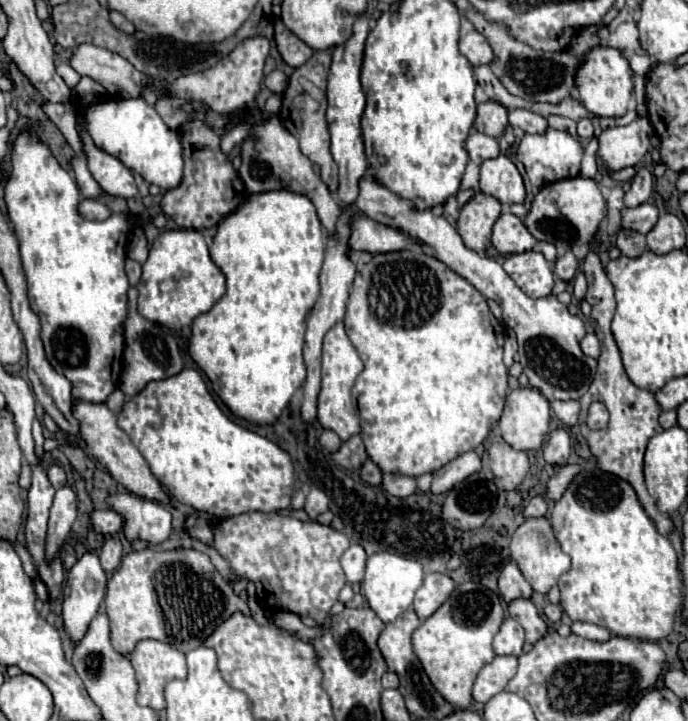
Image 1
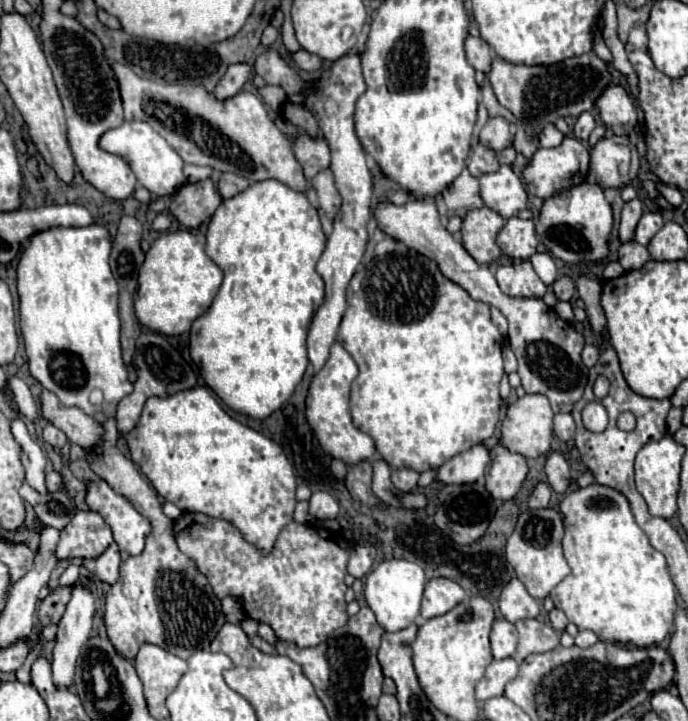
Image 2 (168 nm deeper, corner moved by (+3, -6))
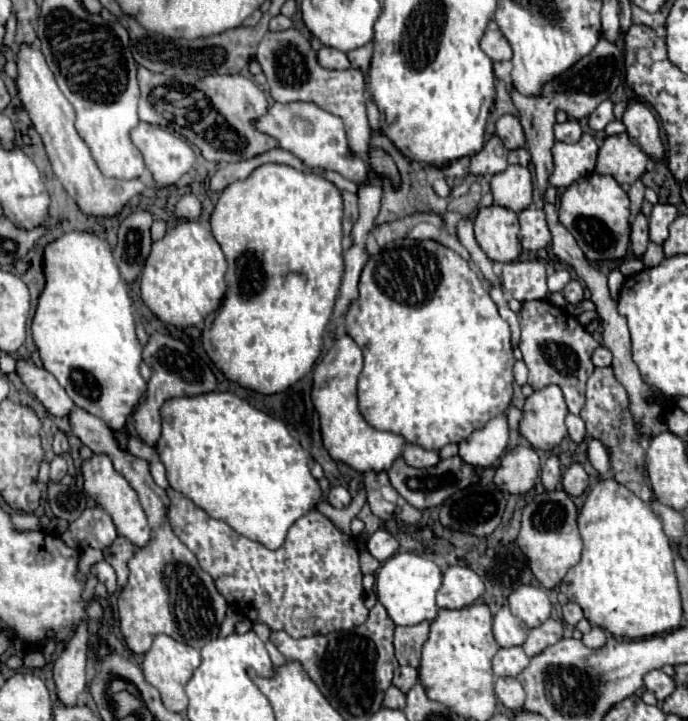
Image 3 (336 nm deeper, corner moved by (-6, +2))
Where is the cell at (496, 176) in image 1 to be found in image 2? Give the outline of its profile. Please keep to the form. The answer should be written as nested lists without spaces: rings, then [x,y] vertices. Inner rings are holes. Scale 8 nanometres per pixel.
[[[502,164],[496,172],[480,176],[480,196],[484,204],[502,218],[516,216],[526,208],[526,190],[510,166]]]

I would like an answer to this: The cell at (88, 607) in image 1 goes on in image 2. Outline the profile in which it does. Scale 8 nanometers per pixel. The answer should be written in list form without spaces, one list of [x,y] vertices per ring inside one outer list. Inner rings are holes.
[[[74,584],[70,602],[66,604],[66,610],[64,610],[64,614],[60,618],[60,624],[58,624],[58,636],[56,636],[56,646],[54,646],[54,654],[52,654],[52,674],[54,674],[54,684],[58,688],[66,688],[74,680],[74,664],[76,664],[80,648],[90,638],[94,612],[96,612],[96,608],[94,608],[92,590],[84,584]]]

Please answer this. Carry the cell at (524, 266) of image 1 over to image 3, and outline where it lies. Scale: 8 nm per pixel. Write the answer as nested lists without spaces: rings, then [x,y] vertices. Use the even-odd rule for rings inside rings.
[[[539,260],[507,262],[507,264],[503,264],[501,278],[503,278],[503,290],[519,302],[543,300],[549,292],[545,266]]]

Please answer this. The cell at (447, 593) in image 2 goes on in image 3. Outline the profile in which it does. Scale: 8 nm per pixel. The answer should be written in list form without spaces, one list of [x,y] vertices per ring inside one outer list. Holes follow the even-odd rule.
[[[451,566],[443,574],[443,586],[437,592],[439,608],[459,610],[477,602],[485,592],[483,580],[469,566]]]

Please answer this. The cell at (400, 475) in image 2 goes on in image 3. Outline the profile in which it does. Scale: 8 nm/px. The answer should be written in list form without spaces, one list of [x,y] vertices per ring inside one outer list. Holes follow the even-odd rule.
[[[407,444],[403,450],[403,460],[411,464],[413,468],[429,468],[439,462],[439,452],[437,450],[425,450],[417,444]]]

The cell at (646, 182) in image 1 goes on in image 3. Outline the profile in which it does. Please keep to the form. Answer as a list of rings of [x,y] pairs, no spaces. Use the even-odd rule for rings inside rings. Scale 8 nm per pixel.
[[[639,214],[633,224],[631,224],[631,248],[635,252],[635,256],[643,256],[645,248],[649,244],[649,228],[647,228],[647,218],[643,214]]]

